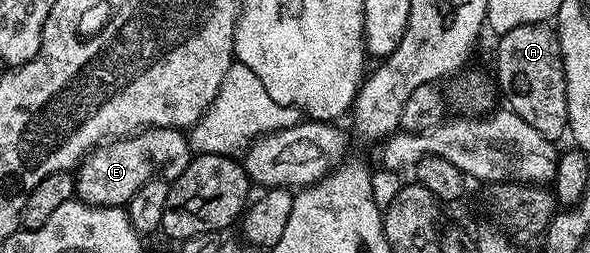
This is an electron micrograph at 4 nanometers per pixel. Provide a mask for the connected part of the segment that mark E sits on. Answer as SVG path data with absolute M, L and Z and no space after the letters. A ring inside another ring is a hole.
M148 126L138 133L104 142L90 152L91 188L85 195L86 202L93 207L123 207L150 179L160 175L172 181L185 172L193 158L188 136L173 127ZM111 142L111 143L109 143Z

